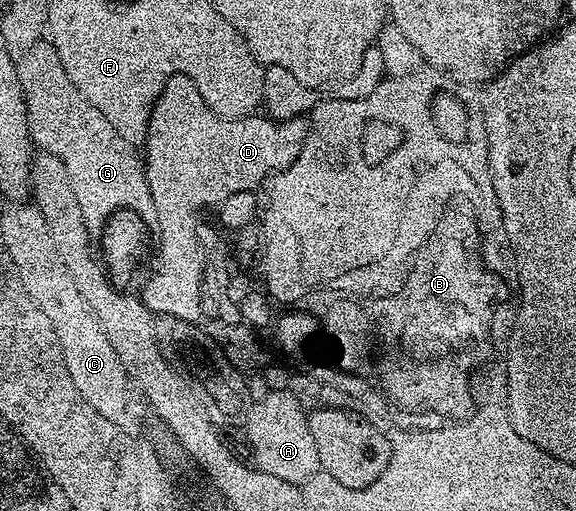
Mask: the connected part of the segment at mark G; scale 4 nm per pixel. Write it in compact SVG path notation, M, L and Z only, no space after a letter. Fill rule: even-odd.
M40 41L33 45L31 49L26 49L25 53L18 56L17 66L19 69L19 80L21 81L21 89L25 97L25 105L27 106L27 124L31 130L32 144L39 151L48 151L53 153L53 157L61 157L61 161L65 161L65 169L69 169L69 181L73 181L73 194L77 196L77 205L81 205L81 217L85 217L85 225L89 229L92 240L99 240L105 229L105 221L113 212L122 207L137 207L140 209L153 208L153 197L149 193L149 185L147 184L147 173L145 170L144 160L141 158L132 144L125 141L125 137L121 137L121 133L117 133L117 129L113 129L113 125L109 125L109 121L105 121L105 117L101 114L101 109L97 109L97 105L93 105L93 101L86 99L81 93L81 89L77 89L77 85L73 85L73 81L69 81L69 73L65 73L65 65L61 65L61 57L57 57L57 49L50 41Z

